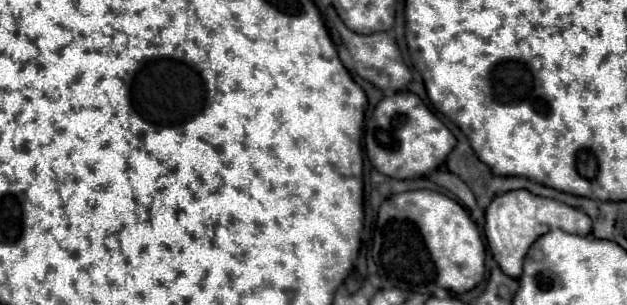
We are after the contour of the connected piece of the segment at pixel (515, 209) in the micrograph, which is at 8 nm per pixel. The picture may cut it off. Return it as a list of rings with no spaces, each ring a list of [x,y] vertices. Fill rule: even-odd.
[[[521,188],[521,190],[511,190],[505,194],[499,194],[491,200],[491,204],[485,210],[485,238],[487,244],[493,252],[493,258],[497,260],[497,264],[501,266],[501,270],[511,276],[511,278],[519,278],[523,272],[523,260],[525,254],[529,250],[529,246],[543,234],[547,234],[553,228],[559,228],[563,232],[569,234],[579,234],[579,236],[587,236],[591,232],[591,218],[577,210],[571,208],[563,202],[551,200],[551,198],[541,198],[531,194],[529,190]]]

